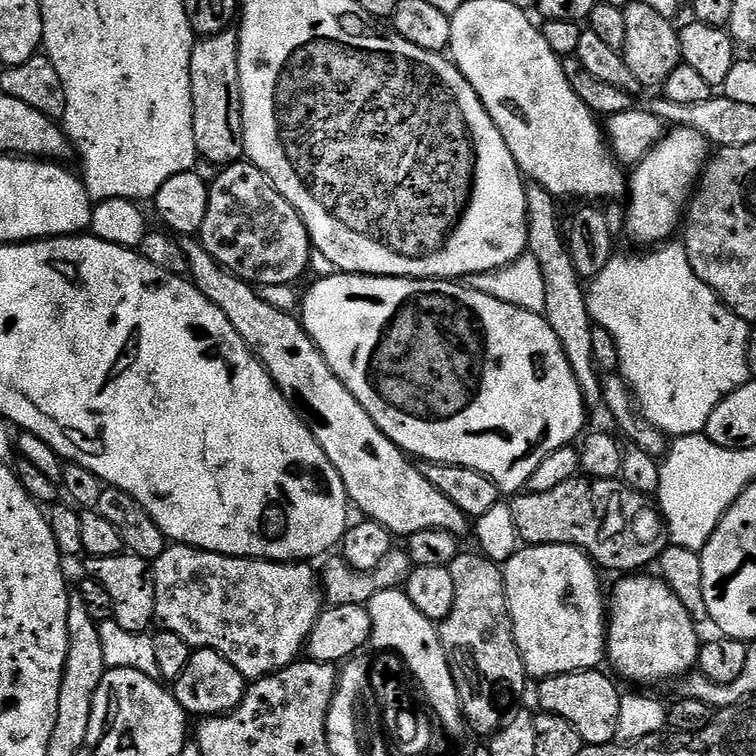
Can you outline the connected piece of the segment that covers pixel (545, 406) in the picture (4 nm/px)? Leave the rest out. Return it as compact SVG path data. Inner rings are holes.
M337 274L325 276L315 282L317 284L304 296L304 305L298 311L299 319L326 358L330 370L334 370L334 374L348 387L350 394L358 398L366 414L374 418L378 430L382 430L382 434L386 434L386 438L393 440L409 457L433 460L439 464L461 464L489 476L499 486L501 493L516 494L527 485L530 474L534 474L538 462L542 462L546 454L554 454L554 450L569 447L585 431L584 395L574 378L574 372L570 370L570 362L566 362L566 354L562 350L562 342L558 342L558 334L550 330L541 313L510 306L510 302L498 302L498 298L490 298L490 294L482 294L468 287L467 283L455 280L411 280L405 276Z

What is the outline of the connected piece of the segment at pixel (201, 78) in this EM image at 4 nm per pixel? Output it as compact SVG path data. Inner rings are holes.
M235 31L205 36L193 43L190 90L197 157L215 166L237 163L244 156L244 107L240 101L240 37Z

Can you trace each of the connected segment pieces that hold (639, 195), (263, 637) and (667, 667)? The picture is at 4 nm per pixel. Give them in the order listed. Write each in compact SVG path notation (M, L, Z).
M673 127L665 135L664 139L659 140L642 158L640 163L635 165L630 172L630 196L632 192L632 201L626 204L627 225L626 236L636 243L636 246L659 246L669 239L672 231L681 227L682 221L686 215L686 209L692 199L693 191L700 182L704 174L704 165L710 159L710 145L708 139L698 130L689 128Z
M173 543L165 548L162 555L152 564L154 598L156 599L155 623L160 624L159 627L163 631L178 634L178 638L182 638L182 642L186 642L193 650L209 648L222 654L222 658L226 658L226 662L230 662L230 666L234 666L234 670L238 670L238 674L242 674L245 681L261 680L263 676L280 672L290 667L291 664L297 663L298 657L305 651L310 630L314 630L314 622L322 611L322 593L318 583L318 572L315 567L313 569L312 567L313 565L308 562L277 562L275 560L249 560L243 556L223 556L217 552L203 552L200 548Z
M659 578L641 579L635 596L610 596L610 615L606 620L606 660L616 667L617 677L633 680L633 685L660 684L695 669L700 659L698 625L690 618L686 606Z

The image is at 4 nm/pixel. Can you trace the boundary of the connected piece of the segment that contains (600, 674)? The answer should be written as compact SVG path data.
M589 670L543 677L539 681L539 707L550 714L558 714L558 718L566 718L566 722L582 734L585 745L613 743L618 730L618 706L622 692L616 689L617 681L609 676L604 670Z

